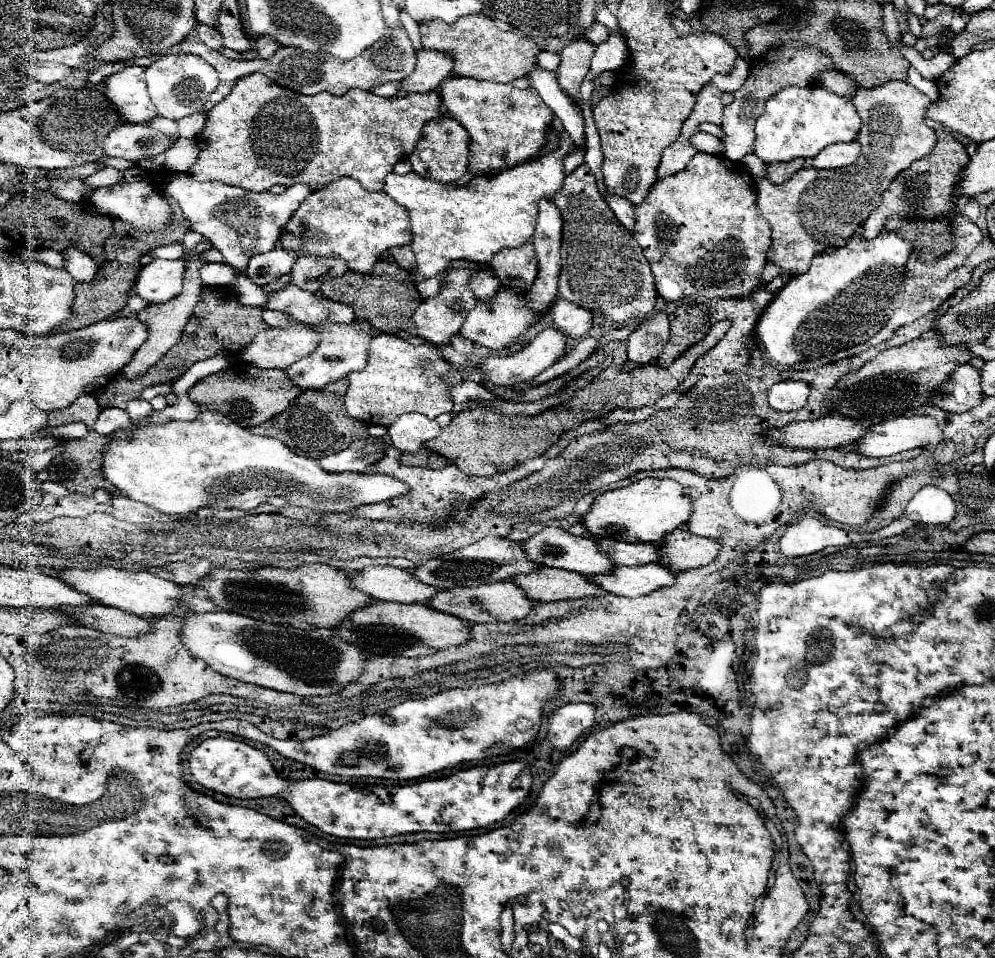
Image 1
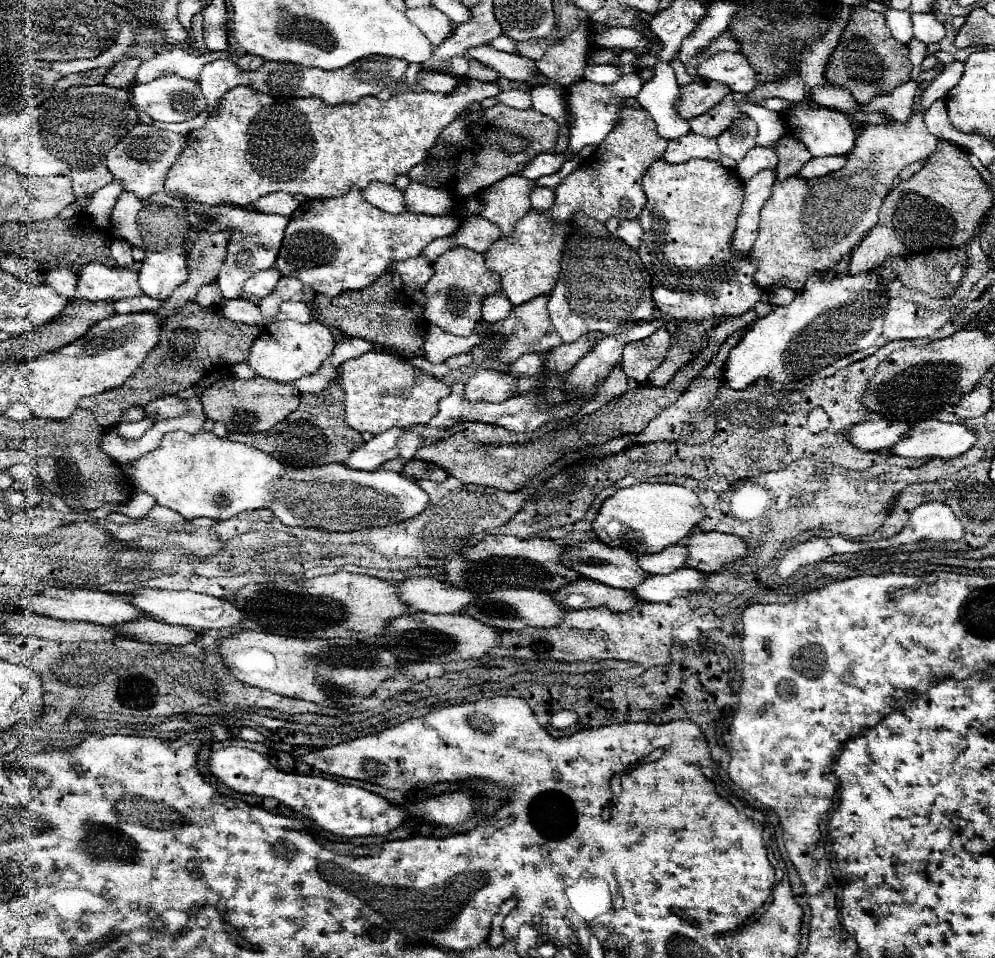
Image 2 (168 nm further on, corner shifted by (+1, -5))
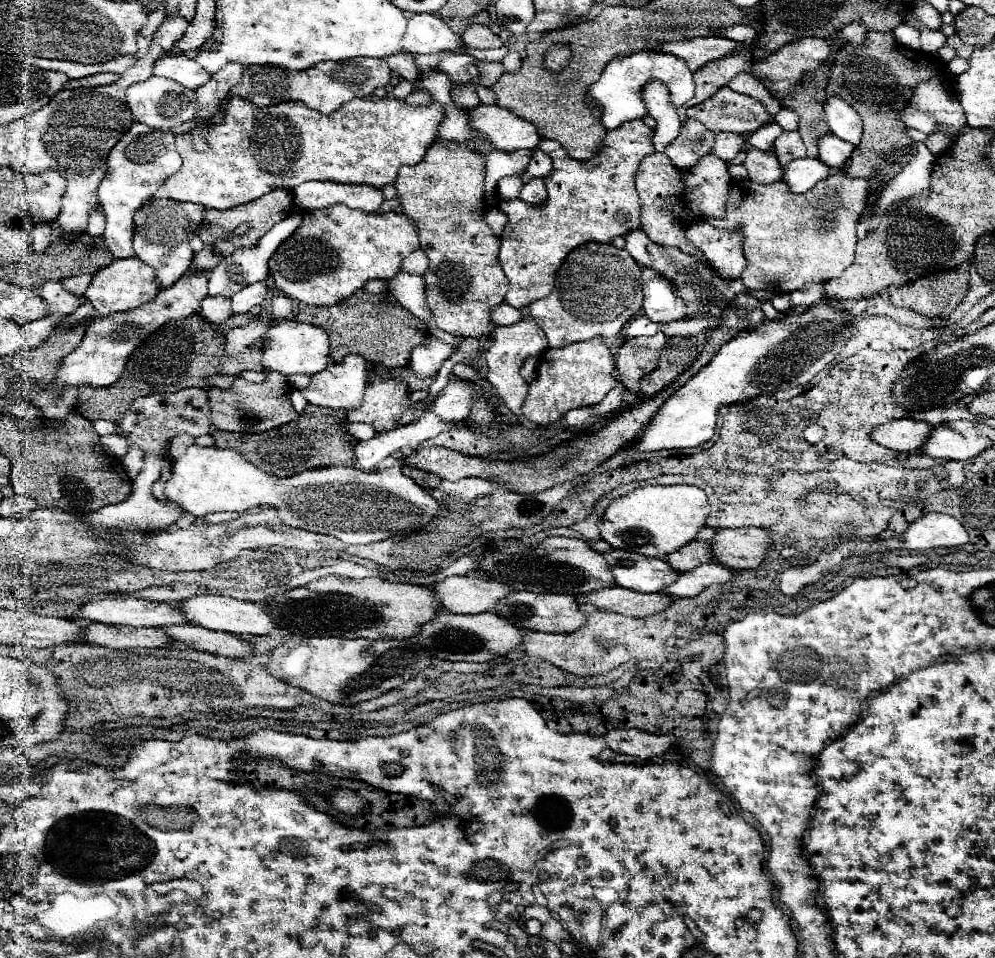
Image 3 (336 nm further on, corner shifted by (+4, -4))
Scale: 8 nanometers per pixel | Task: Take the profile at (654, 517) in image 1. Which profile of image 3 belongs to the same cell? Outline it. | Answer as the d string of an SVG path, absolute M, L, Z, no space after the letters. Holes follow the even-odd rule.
M647 485L633 489L629 495L615 499L607 507L601 525L601 539L615 549L637 551L641 555L661 559L681 549L683 545L695 541L699 529L705 527L707 517L709 503L703 489L693 485L673 485L673 487Z

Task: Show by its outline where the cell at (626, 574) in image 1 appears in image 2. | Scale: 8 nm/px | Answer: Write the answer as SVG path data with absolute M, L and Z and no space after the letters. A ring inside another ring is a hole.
M680 568L672 574L648 574L644 582L634 590L644 602L670 602L676 596L686 596L702 586L704 572L692 568Z

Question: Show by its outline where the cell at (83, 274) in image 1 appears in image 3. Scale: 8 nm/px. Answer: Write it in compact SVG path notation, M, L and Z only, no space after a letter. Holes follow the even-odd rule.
M131 257L131 259L115 259L111 265L97 271L91 285L85 291L85 297L93 305L95 317L107 317L111 313L131 311L145 303L151 303L157 293L159 293L159 283L155 279L155 269L145 265L141 259Z

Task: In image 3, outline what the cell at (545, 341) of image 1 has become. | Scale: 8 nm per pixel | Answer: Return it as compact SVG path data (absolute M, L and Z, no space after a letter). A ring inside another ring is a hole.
M451 381L433 401L431 411L447 423L461 421L471 411L471 383Z

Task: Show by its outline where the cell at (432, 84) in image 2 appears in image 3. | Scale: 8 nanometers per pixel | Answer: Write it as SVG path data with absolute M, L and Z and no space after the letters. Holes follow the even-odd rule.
M395 53L395 55L387 55L385 61L387 61L389 69L393 71L393 86L400 83L401 80L409 81L409 83L415 83L417 81L419 69L415 67L411 55Z

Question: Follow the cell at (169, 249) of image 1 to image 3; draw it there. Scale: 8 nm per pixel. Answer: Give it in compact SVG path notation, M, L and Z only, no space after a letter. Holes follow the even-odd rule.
M133 123L131 129L117 141L117 145L109 153L107 161L107 175L99 185L99 203L107 217L105 227L105 245L113 253L113 257L125 259L133 257L133 215L135 211L145 205L153 193L165 183L169 175L173 175L181 167L181 157L175 151L175 135L173 133L159 133L151 127L141 123Z

